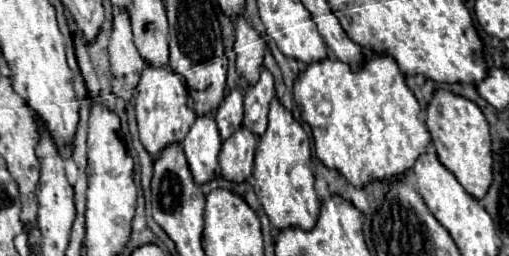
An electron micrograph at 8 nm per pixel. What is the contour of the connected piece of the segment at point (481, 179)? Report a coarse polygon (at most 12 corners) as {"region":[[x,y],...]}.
{"region":[[445,88],[427,106],[441,164],[481,200],[491,136],[479,106]]}

